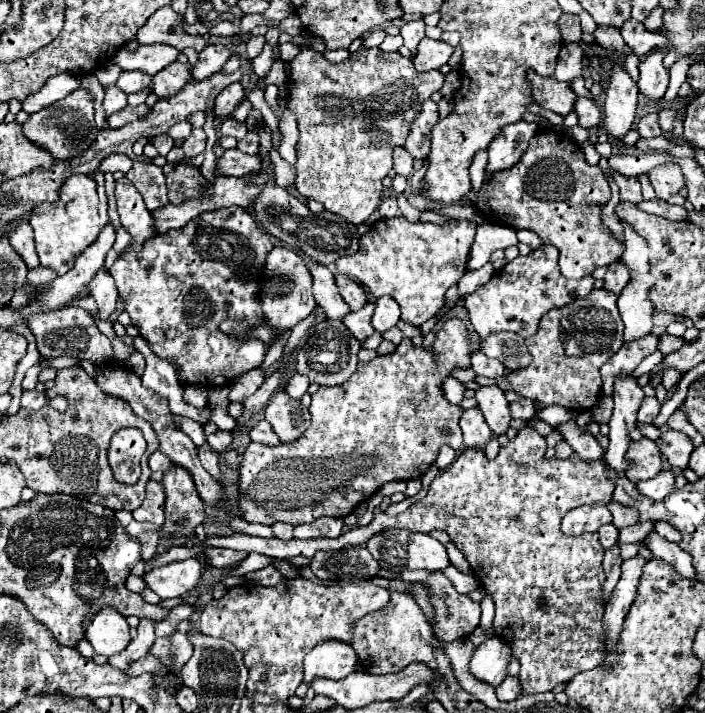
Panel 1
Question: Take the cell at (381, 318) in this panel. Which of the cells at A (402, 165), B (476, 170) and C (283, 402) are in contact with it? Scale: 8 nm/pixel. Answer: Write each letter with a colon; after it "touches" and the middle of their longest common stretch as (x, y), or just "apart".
A: apart
B: apart
C: apart

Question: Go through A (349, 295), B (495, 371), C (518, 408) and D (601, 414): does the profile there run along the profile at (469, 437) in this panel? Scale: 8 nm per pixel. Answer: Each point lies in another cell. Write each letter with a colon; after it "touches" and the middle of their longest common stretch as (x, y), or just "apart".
A: apart
B: apart
C: apart
D: apart

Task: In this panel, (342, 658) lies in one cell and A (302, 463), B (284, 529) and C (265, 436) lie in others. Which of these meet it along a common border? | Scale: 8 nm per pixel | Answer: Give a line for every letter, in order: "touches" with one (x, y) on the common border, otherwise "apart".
A: apart
B: apart
C: apart

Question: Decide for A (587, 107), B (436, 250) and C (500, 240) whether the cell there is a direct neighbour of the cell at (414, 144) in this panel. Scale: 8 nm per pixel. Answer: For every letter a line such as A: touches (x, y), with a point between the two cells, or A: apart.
A: apart
B: apart
C: apart

